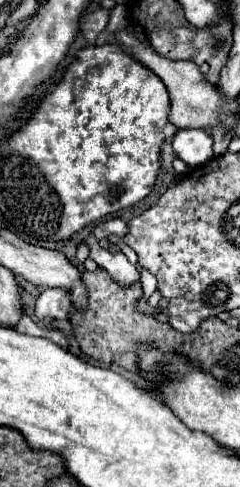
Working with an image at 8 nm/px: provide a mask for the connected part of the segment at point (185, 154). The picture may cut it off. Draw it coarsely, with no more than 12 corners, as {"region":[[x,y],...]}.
{"region":[[178,129],[172,147],[190,167],[214,159],[212,135]]}

